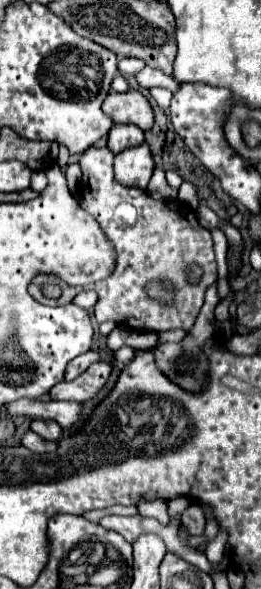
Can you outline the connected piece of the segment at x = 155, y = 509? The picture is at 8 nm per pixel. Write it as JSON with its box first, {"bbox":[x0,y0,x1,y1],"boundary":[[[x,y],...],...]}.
{"bbox":[139,500,171,526],"boundary":[[[159,500],[159,502],[149,502],[149,504],[141,502],[139,514],[141,514],[141,516],[155,516],[163,526],[169,526],[169,522],[171,522],[169,516],[167,516],[167,502],[163,502],[163,500]]]}

